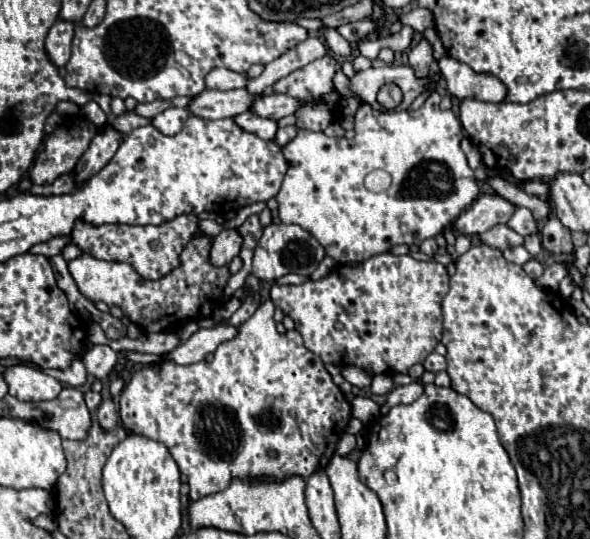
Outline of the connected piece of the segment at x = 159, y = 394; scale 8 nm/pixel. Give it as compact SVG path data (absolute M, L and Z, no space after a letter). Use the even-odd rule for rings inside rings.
M270 298L261 303L257 311L253 313L253 317L247 319L239 327L239 333L235 335L235 339L223 341L217 347L217 351L213 355L213 361L199 361L199 363L193 363L193 365L177 365L177 363L171 363L169 359L161 359L157 363L151 363L147 367L139 369L131 377L131 381L123 387L123 393L119 397L119 417L121 417L123 427L127 431L131 431L131 433L155 439L155 441L163 443L171 451L171 457L175 459L179 471L183 475L187 475L187 483L190 488L189 496L193 501L197 501L201 497L207 497L211 493L219 493L219 491L227 489L229 483L231 483L231 477L233 479L241 479L241 481L249 481L251 477L253 479L263 479L265 477L267 481L285 481L287 477L301 475L303 479L307 479L315 471L327 467L329 459L335 455L335 445L337 445L337 439L339 439L341 431L347 429L347 423L351 419L351 403L345 399L343 391L331 381L331 375L327 373L323 361L303 345L303 339L301 339L301 335L299 335L297 329L287 331L287 333L279 333L275 329L275 320L273 318L275 309ZM269 449L277 451L275 459L267 457Z

